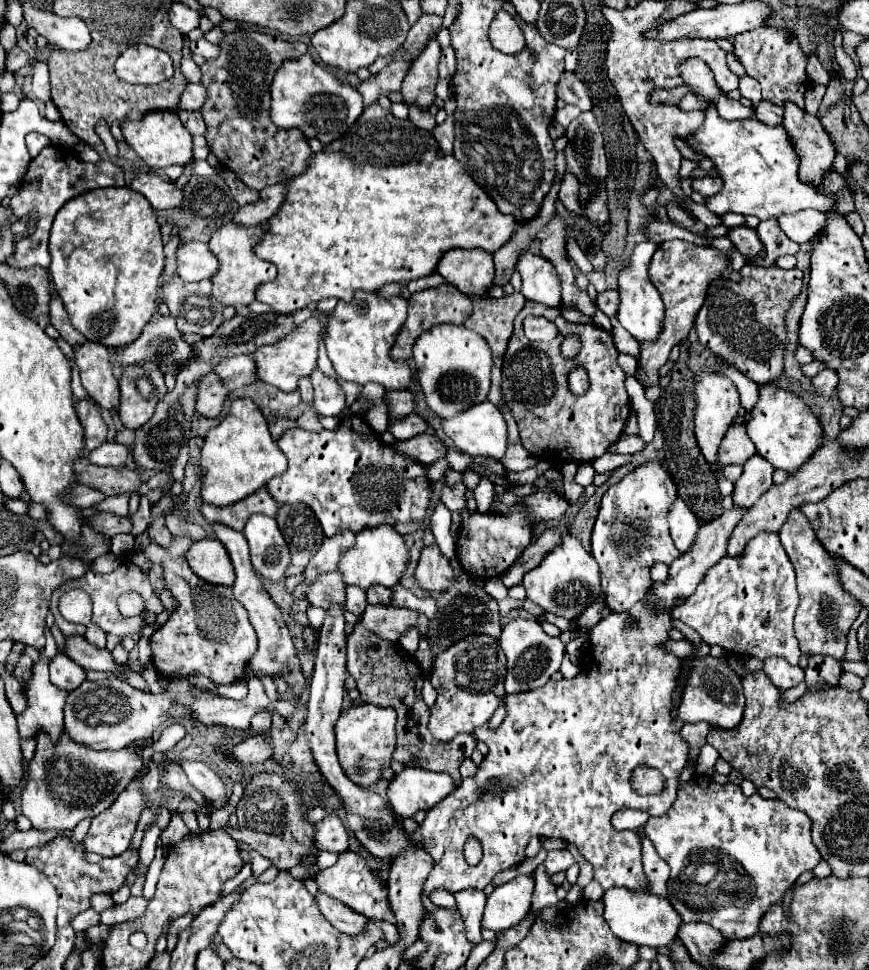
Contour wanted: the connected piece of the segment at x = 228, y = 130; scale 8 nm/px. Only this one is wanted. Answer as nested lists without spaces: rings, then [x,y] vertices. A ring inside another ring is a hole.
[[[238,30],[232,34],[226,34],[220,42],[220,56],[214,60],[208,60],[202,66],[202,84],[208,90],[208,100],[202,106],[202,116],[206,122],[206,140],[210,150],[218,156],[218,162],[232,170],[248,188],[262,190],[266,186],[274,186],[282,180],[294,178],[302,174],[308,168],[308,162],[312,158],[312,148],[304,134],[300,130],[280,130],[278,126],[272,126],[270,120],[270,82],[274,78],[276,66],[280,66],[288,58],[298,58],[306,52],[306,44],[296,40],[288,42],[278,36],[258,32],[258,30]]]

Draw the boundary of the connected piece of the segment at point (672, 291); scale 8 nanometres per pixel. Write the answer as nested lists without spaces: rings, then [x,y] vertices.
[[[670,240],[658,246],[648,269],[648,276],[662,296],[666,308],[666,320],[664,320],[664,332],[660,334],[660,340],[656,344],[640,346],[640,368],[648,370],[648,374],[636,374],[636,378],[640,378],[640,384],[644,388],[654,386],[658,382],[660,366],[668,362],[672,346],[688,336],[694,318],[706,300],[706,290],[710,282],[714,278],[720,278],[728,266],[730,266],[730,252],[724,250],[702,248],[686,240]]]

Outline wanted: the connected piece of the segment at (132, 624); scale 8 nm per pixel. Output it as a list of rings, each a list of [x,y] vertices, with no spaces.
[[[124,560],[124,564],[122,564],[118,570],[110,572],[110,574],[106,574],[106,576],[102,576],[102,574],[98,574],[98,572],[86,572],[82,578],[66,582],[64,586],[60,586],[60,588],[52,594],[50,612],[54,614],[56,626],[62,630],[64,636],[76,636],[76,634],[82,636],[82,634],[86,632],[86,626],[82,626],[82,624],[72,624],[72,622],[64,620],[64,618],[60,616],[60,612],[58,612],[58,598],[60,598],[66,590],[72,590],[72,588],[80,588],[80,590],[84,590],[84,592],[90,594],[90,598],[92,598],[92,602],[94,602],[94,624],[100,626],[106,634],[114,634],[114,636],[120,636],[120,638],[124,638],[124,636],[136,636],[136,634],[140,632],[140,628],[144,628],[142,616],[126,618],[126,616],[120,614],[120,610],[118,610],[118,596],[120,596],[120,594],[124,594],[124,592],[138,592],[138,594],[142,594],[142,598],[144,598],[144,602],[146,602],[146,610],[156,612],[156,614],[164,610],[160,598],[152,592],[150,580],[142,574],[142,570],[140,570],[136,564],[132,564],[130,560]]]

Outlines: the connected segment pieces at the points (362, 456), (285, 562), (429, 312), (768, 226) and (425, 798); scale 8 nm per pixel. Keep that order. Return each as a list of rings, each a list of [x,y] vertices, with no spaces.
[[[352,414],[334,430],[286,430],[278,446],[288,458],[288,470],[266,484],[268,492],[280,504],[304,502],[310,506],[326,536],[334,536],[340,530],[360,532],[382,524],[394,526],[400,534],[412,534],[424,522],[432,498],[428,464],[384,444],[364,416]]]
[[[254,514],[246,522],[244,536],[250,546],[254,570],[270,582],[284,580],[290,566],[290,548],[278,530],[276,520],[264,514]]]
[[[440,284],[436,288],[412,294],[408,298],[408,318],[406,318],[406,322],[404,322],[398,338],[396,338],[396,344],[390,350],[390,356],[394,360],[408,360],[412,356],[412,346],[414,346],[416,338],[424,330],[430,330],[432,326],[444,324],[444,322],[462,324],[470,314],[472,314],[472,300],[466,294],[462,294],[458,288],[454,288],[452,284]]]
[[[764,220],[760,222],[758,226],[758,236],[760,236],[760,242],[764,244],[764,258],[756,258],[752,260],[750,264],[754,266],[762,266],[762,268],[770,268],[776,264],[776,260],[780,256],[786,256],[786,254],[796,254],[800,244],[792,242],[778,226],[776,220]]]
[[[404,768],[388,786],[388,800],[392,812],[402,818],[412,818],[418,810],[430,810],[454,790],[452,778],[444,772],[430,772],[424,768]]]

